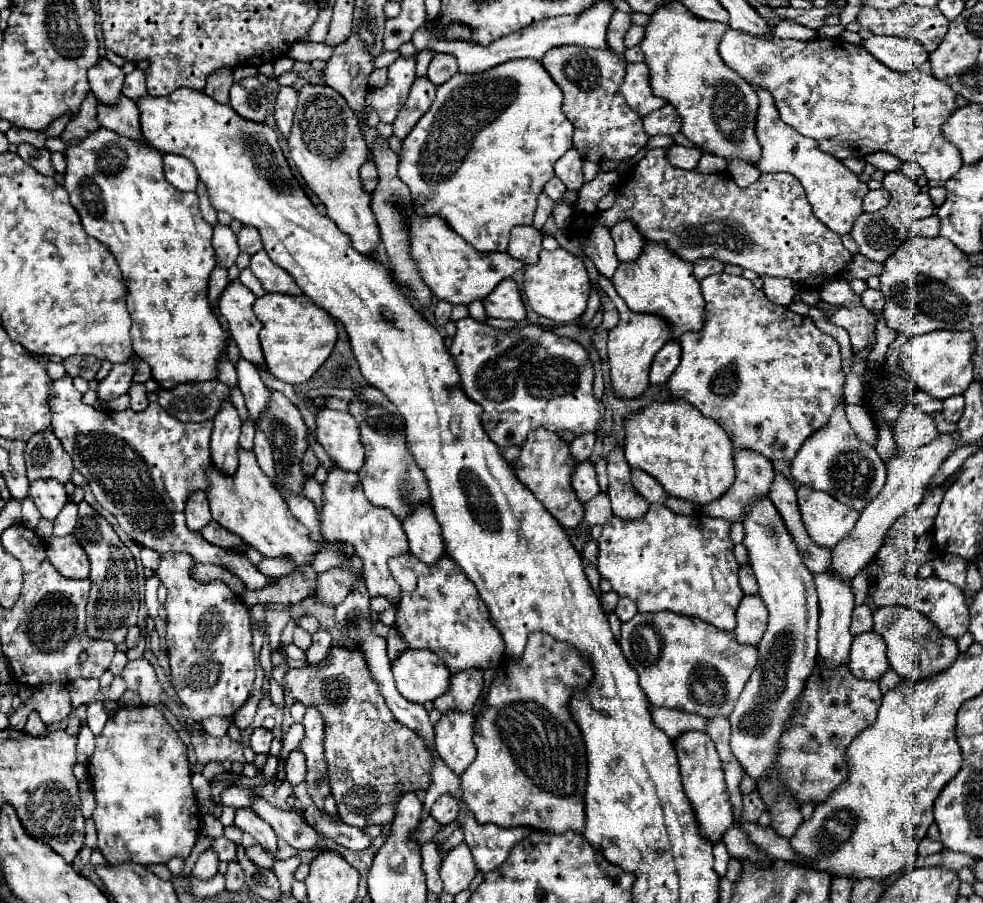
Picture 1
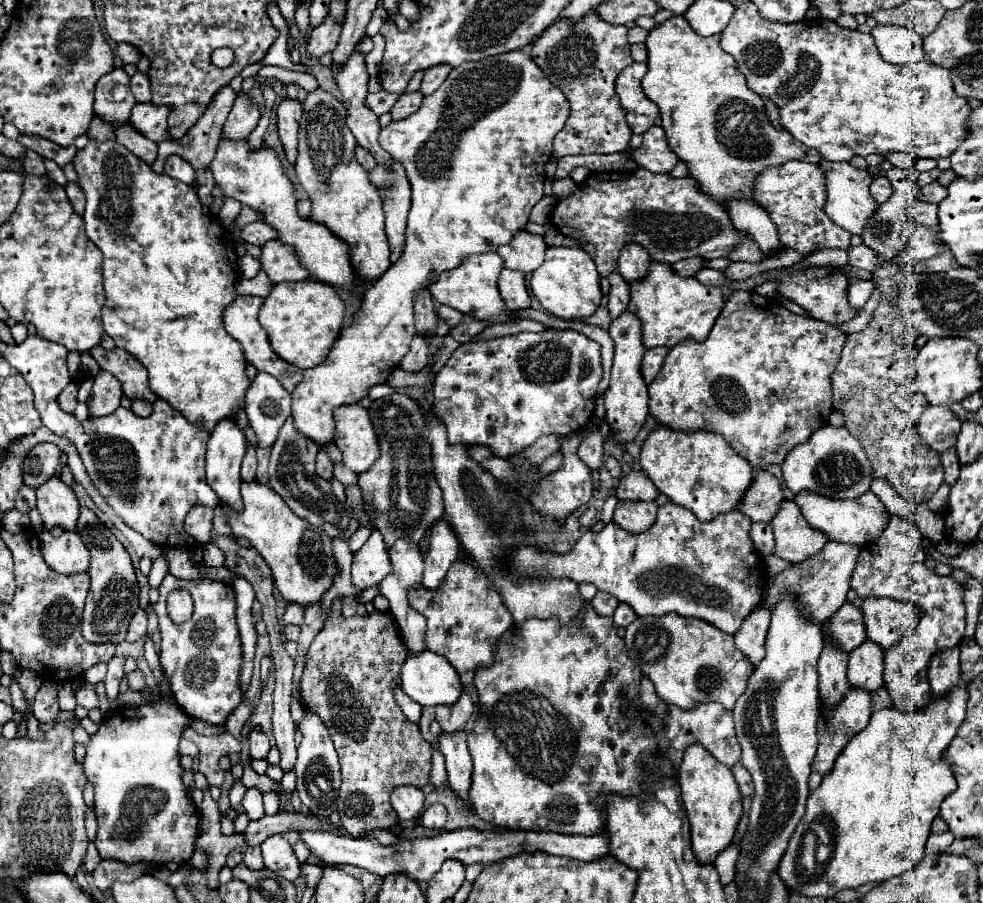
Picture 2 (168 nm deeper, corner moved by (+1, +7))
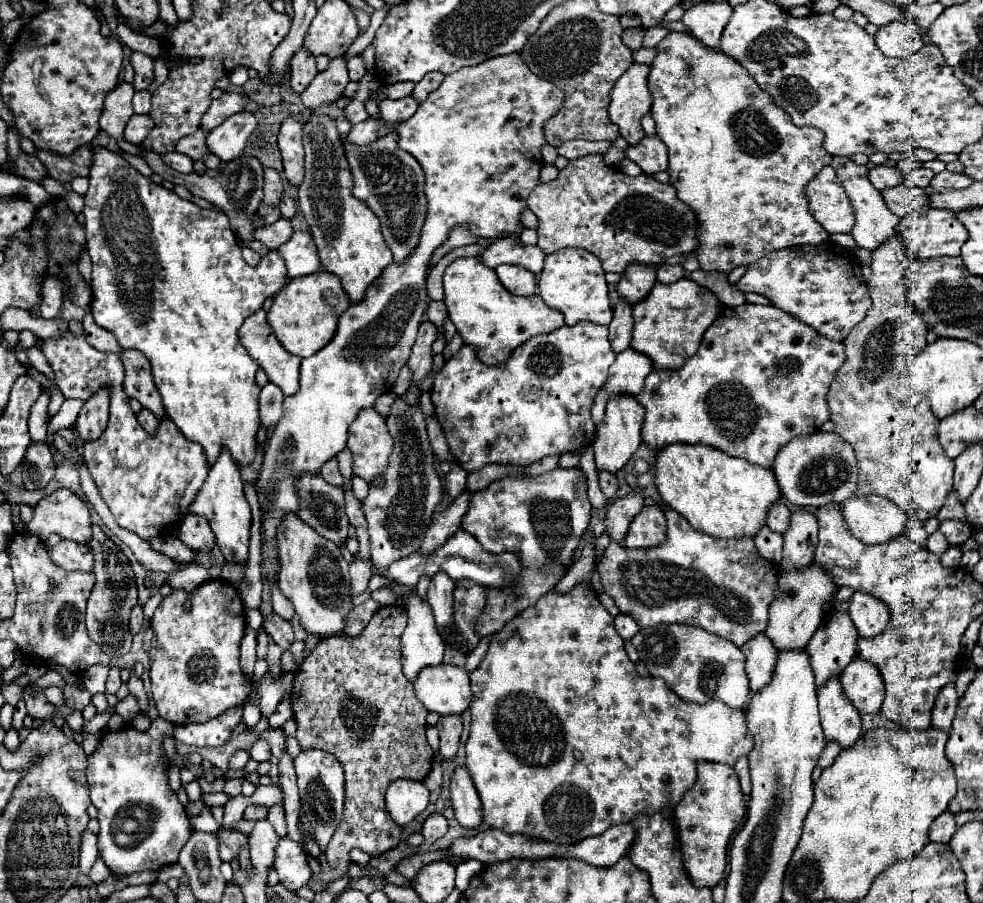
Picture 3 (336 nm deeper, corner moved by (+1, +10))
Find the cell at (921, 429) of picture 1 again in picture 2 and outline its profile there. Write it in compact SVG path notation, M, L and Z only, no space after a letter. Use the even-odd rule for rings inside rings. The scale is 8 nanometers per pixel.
M928 406L918 422L918 432L922 440L938 454L956 446L960 428L962 422L948 406Z

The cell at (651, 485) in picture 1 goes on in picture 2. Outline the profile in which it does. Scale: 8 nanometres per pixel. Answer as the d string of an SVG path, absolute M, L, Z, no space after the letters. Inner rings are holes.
M632 470L616 488L616 498L620 502L652 502L656 496L656 486L642 470Z

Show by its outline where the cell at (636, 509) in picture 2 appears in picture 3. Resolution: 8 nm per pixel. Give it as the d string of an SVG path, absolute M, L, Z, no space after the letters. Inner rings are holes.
M642 507L632 519L630 529L624 537L624 547L644 549L658 545L666 535L666 519L660 507Z

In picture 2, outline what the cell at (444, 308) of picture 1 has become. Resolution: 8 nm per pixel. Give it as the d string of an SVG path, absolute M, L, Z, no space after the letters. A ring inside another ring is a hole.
M416 336L412 340L410 352L402 358L400 370L404 372L420 372L428 364L428 344L424 336Z

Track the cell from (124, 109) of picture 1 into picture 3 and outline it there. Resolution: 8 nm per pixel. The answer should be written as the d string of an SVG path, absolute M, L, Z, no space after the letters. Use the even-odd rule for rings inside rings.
M140 147L142 151L142 157L146 159L146 163L150 165L150 169L154 173L158 173L162 179L166 181L172 181L176 185L184 185L186 189L190 189L196 197L202 197L210 203L214 203L218 209L222 209L228 217L230 217L230 227L232 231L236 233L236 237L242 241L242 243L248 243L252 237L250 237L250 229L254 229L254 225L248 221L248 217L258 209L260 201L262 201L262 185L264 185L264 167L262 163L252 157L252 155L240 155L238 159L226 163L226 167L222 169L222 173L214 179L214 177L198 177L196 173L190 173L190 175L178 175L178 171L172 171L168 169L164 163L162 163L162 157L156 153L156 151L148 151L144 147Z

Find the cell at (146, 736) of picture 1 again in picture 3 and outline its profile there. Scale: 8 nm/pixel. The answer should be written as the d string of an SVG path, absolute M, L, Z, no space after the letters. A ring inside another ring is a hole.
M156 717L148 731L138 731L134 727L124 727L118 731L106 731L98 741L92 755L88 755L88 785L90 799L98 809L100 833L98 833L98 849L104 863L116 875L132 875L138 871L158 871L164 865L176 863L180 849L192 835L192 827L188 821L188 813L184 805L178 801L176 793L168 785L168 765L164 761L164 737L174 735L176 725Z

